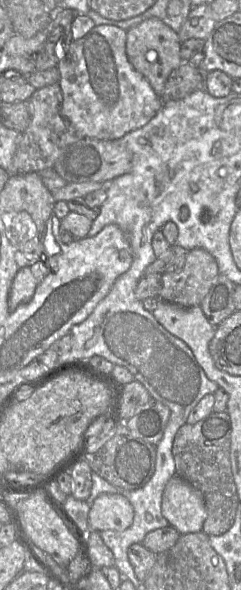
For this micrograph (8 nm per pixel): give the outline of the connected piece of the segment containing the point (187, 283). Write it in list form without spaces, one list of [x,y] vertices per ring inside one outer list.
[[[192,249],[188,252],[181,271],[162,274],[158,298],[182,307],[198,306],[218,276],[215,258],[204,249]]]

